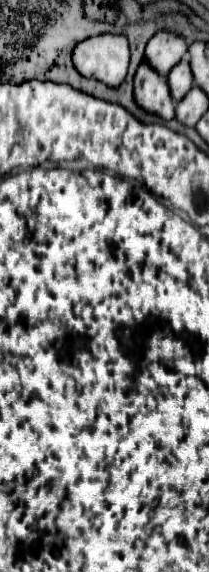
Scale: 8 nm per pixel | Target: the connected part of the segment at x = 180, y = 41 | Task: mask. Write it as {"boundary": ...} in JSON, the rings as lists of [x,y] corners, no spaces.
{"boundary":[[[160,30],[154,34],[154,38],[150,38],[144,56],[156,72],[166,76],[170,68],[184,58],[186,52],[188,52],[188,40],[184,36]]]}

